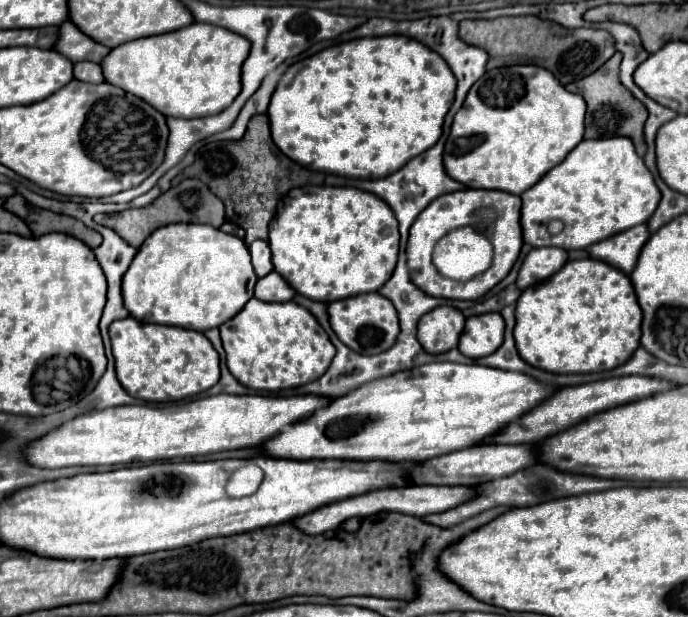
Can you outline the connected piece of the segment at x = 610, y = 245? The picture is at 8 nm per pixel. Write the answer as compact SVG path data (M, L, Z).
M637 225L627 231L621 231L619 235L613 235L601 243L593 243L587 253L603 263L609 263L611 267L617 267L619 271L631 275L641 247L649 239L647 225Z

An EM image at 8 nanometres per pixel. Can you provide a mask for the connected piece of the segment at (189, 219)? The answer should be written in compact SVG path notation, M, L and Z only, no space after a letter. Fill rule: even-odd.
M183 179L177 187L171 187L169 191L161 193L151 205L147 205L143 209L125 209L121 213L113 213L113 215L95 215L95 221L99 225L105 225L105 227L117 231L125 239L125 243L139 249L141 243L157 227L163 227L169 223L209 223L219 229L225 223L225 205L199 179Z

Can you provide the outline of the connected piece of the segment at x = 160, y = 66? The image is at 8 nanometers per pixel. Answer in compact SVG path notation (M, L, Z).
M193 23L163 35L127 41L103 59L105 81L139 95L167 117L207 117L225 109L241 89L241 63L249 53L249 41L241 35L209 23Z

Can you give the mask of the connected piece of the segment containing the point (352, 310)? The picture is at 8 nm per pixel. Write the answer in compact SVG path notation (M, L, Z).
M363 293L357 297L327 303L327 313L331 329L337 333L337 337L357 353L377 355L381 351L387 351L399 335L397 311L393 303L389 303L389 299L379 293Z

